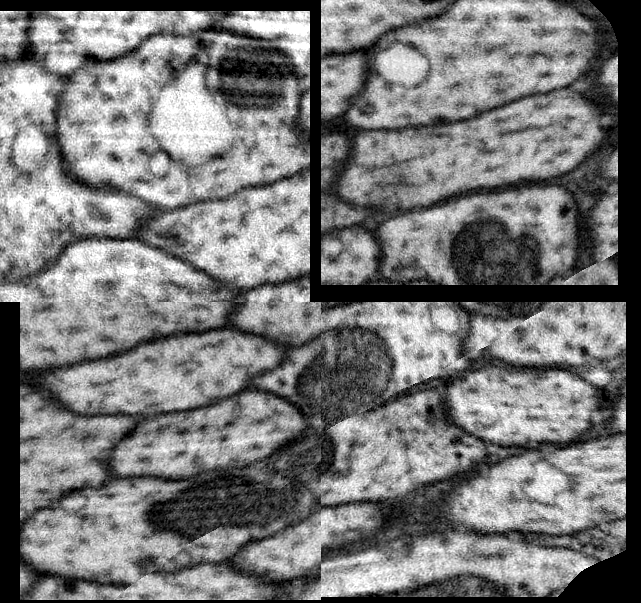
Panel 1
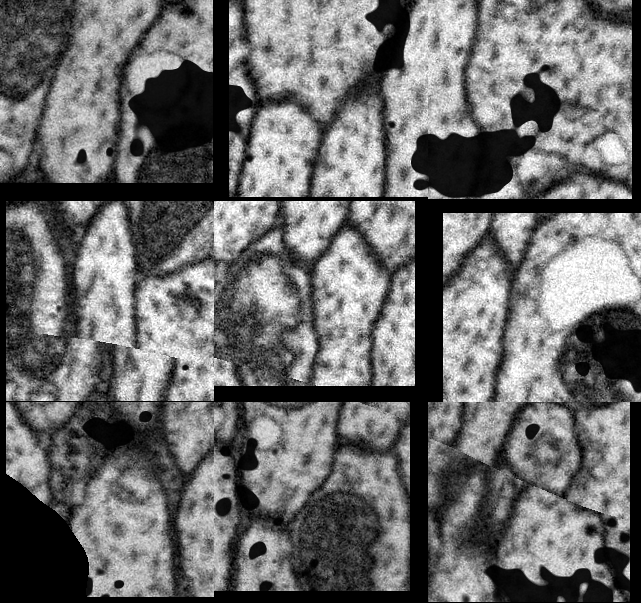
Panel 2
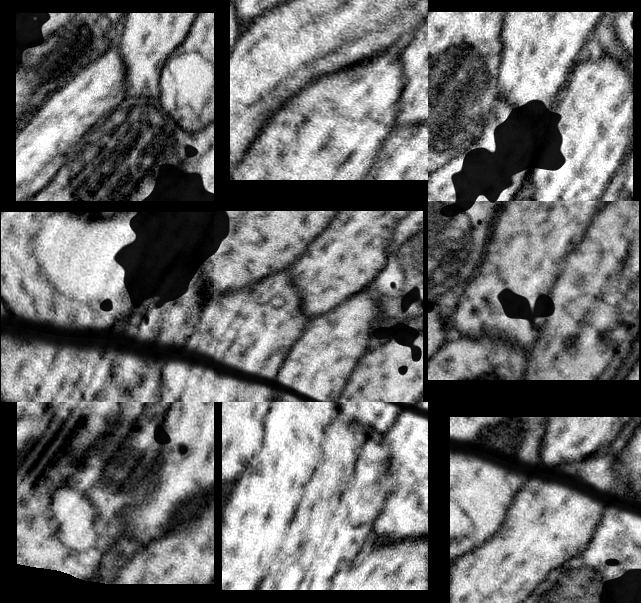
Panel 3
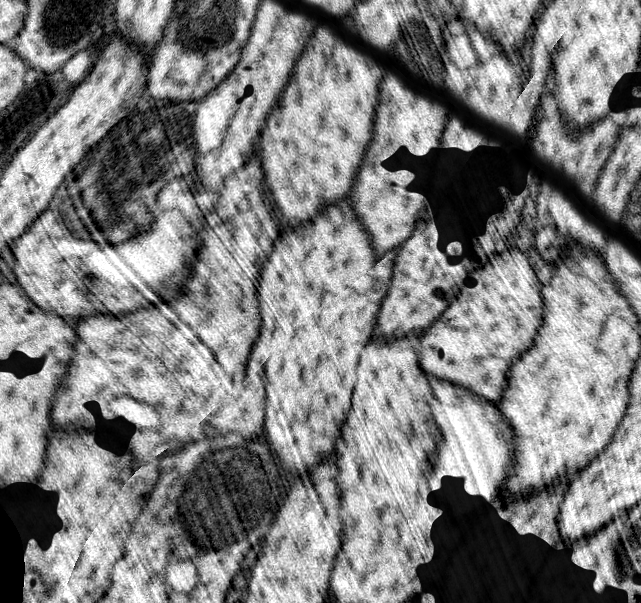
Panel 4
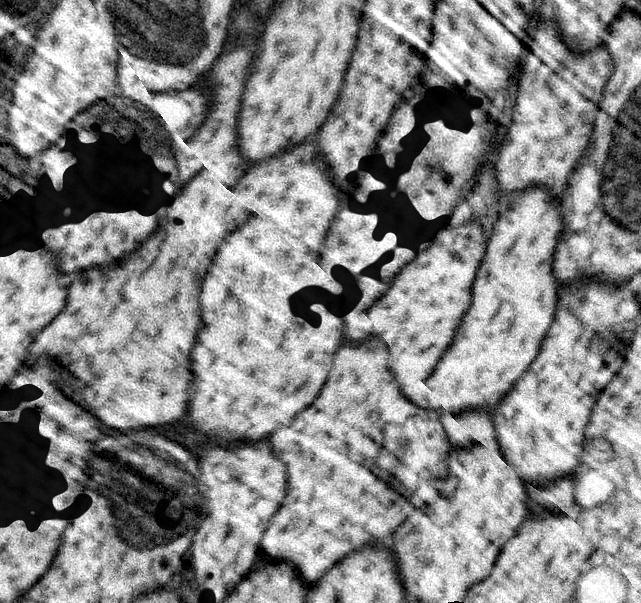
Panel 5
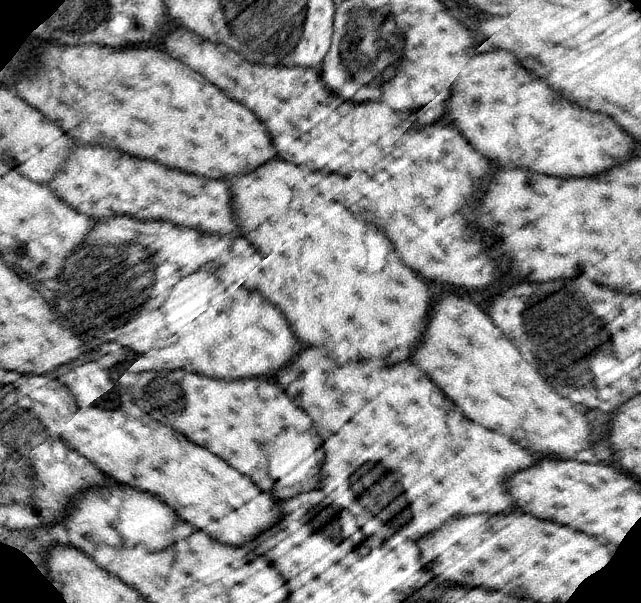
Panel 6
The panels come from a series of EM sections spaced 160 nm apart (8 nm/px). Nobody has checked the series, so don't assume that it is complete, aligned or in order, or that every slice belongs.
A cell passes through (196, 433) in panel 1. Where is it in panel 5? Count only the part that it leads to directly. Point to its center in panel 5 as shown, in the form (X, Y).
(412, 324)

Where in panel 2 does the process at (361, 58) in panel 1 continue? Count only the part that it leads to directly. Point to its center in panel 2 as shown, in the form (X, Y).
(541, 417)

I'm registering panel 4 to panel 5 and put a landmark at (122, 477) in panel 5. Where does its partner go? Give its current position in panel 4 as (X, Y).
(203, 465)

